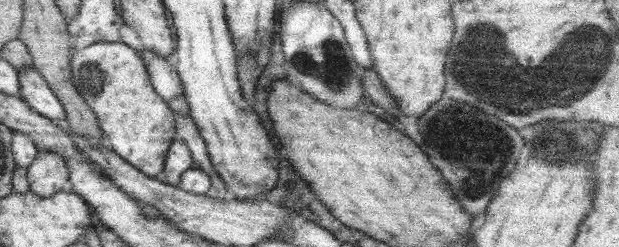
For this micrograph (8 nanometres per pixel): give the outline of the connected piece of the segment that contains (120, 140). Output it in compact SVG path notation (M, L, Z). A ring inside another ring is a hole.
M122 41L92 43L72 51L70 73L76 91L98 119L102 143L134 169L154 179L164 169L164 157L176 139L176 121L168 103L154 93L140 51L126 47Z

